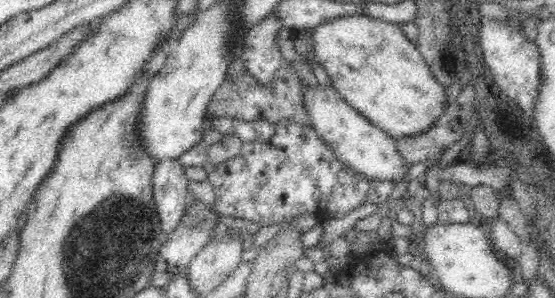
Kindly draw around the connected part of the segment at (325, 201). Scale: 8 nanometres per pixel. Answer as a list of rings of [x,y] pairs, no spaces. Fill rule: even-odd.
[[[288,118],[275,123],[275,134],[271,140],[244,142],[241,152],[216,165],[214,170],[209,172],[207,180],[216,194],[214,206],[217,212],[226,217],[259,222],[262,227],[287,221],[306,212],[316,215],[321,224],[324,220],[349,214],[361,205],[377,204],[391,199],[391,192],[395,186],[392,180],[369,180],[364,174],[355,172],[334,156],[313,127],[303,126]]]

